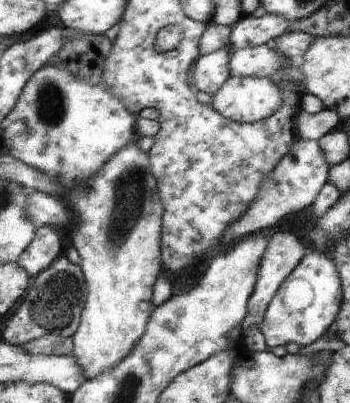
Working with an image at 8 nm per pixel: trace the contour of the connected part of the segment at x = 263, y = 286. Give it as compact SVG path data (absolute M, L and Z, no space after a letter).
M279 229L273 234L262 256L258 279L248 302L245 320L242 322L243 334L253 327L259 327L271 299L275 296L277 290L279 290L279 286L283 284L283 281L292 273L292 270L301 262L306 253L306 248L302 243L300 235L296 236L294 232L282 232Z

